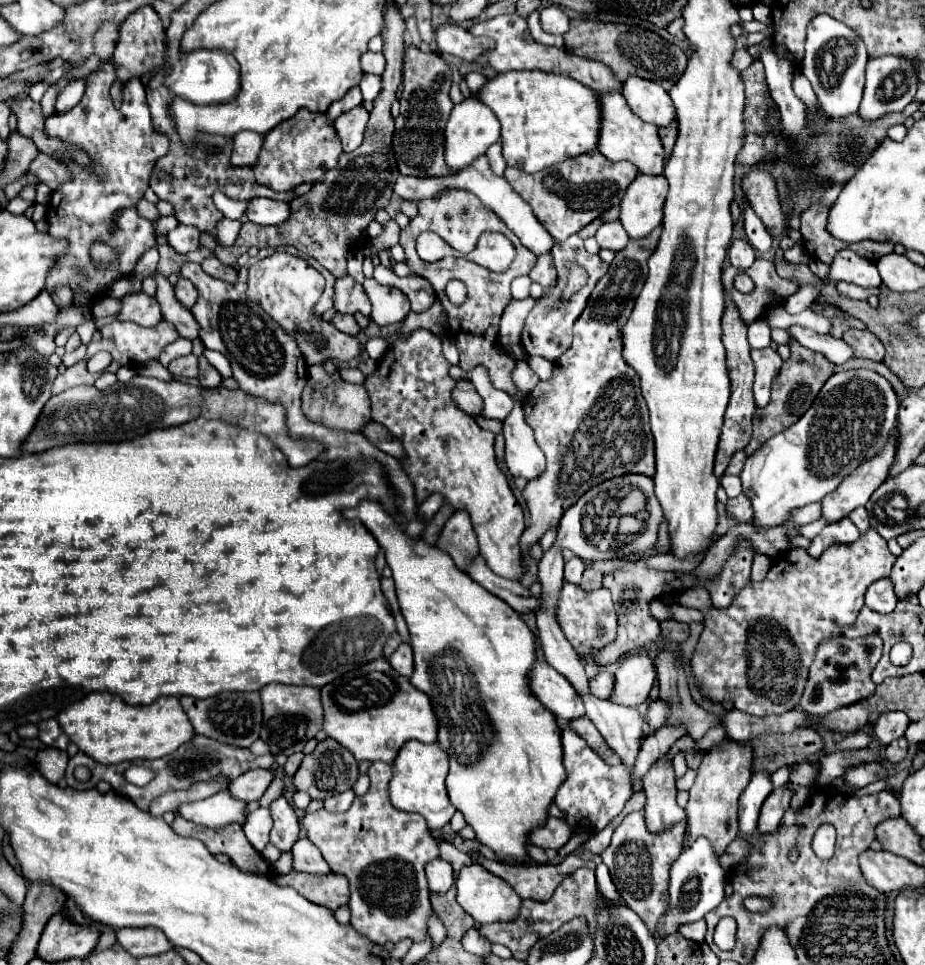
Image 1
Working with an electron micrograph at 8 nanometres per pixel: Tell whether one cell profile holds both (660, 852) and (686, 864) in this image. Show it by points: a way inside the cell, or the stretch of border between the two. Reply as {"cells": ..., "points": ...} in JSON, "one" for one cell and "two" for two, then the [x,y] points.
{"cells":"two","points":[[652,931],[660,921],[660,916],[663,916],[667,910],[670,870],[684,848]]}

